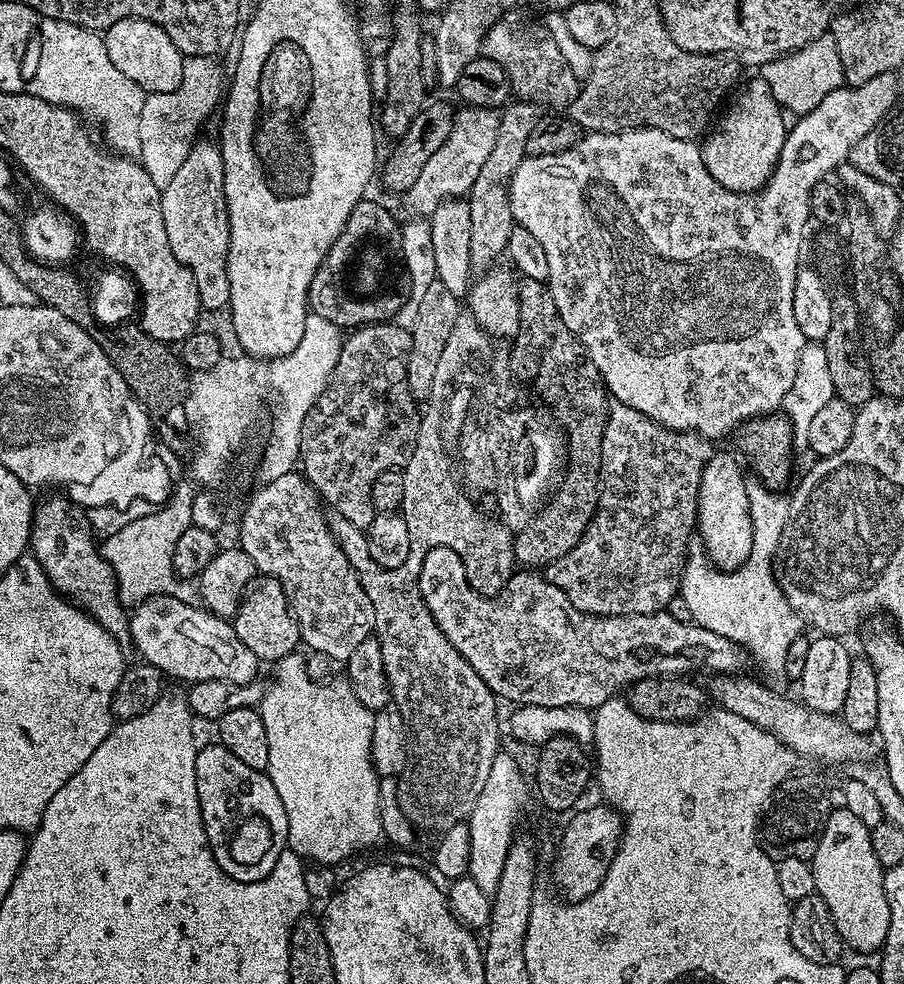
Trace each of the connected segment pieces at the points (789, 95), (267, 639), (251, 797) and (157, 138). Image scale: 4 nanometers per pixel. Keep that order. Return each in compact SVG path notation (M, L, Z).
M821 38L799 48L797 52L789 52L779 60L763 65L762 78L770 82L770 90L781 106L789 113L792 111L796 112L795 114L803 114L814 110L814 106L818 106L818 102L822 102L826 94L844 84L844 71L834 41Z
M261 575L255 582L249 584L248 591L240 599L240 605L231 625L238 638L242 638L243 644L248 649L254 650L256 659L260 662L264 660L275 662L291 656L302 644L300 631L296 619L292 616L292 609L288 606L282 582L266 575Z
M212 742L197 751L196 785L208 845L212 847L212 853L221 870L244 885L263 881L271 876L278 858L286 850L288 823L286 806L282 806L282 798L278 798L278 790L274 790L274 782L270 782L267 771L259 772L246 766L246 762L234 758L234 754L230 754L230 750L226 750L219 742Z
M189 56L184 62L181 85L176 90L170 93L147 93L144 97L142 122L138 122L138 163L144 167L146 174L150 174L154 186L161 190L170 186L182 162L186 162L186 154L190 154L193 144L197 143L201 135L200 127L221 103L220 68L216 64L219 63L202 56Z

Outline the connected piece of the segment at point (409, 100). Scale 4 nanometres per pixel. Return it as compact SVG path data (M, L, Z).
M400 12L394 16L394 31L392 40L388 43L388 52L384 55L382 67L388 75L388 85L384 88L384 109L379 109L378 124L391 138L399 138L406 134L406 130L414 118L421 112L426 103L424 91L426 85L422 78L422 46L420 41L420 24L416 21L417 13Z

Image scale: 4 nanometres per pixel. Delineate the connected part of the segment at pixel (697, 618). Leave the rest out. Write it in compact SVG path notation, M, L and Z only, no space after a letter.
M763 482L749 483L752 549L748 561L733 572L726 572L713 566L703 551L689 551L684 567L680 569L678 589L679 599L684 599L691 623L714 630L714 634L722 634L722 638L730 638L730 642L744 649L751 659L753 656L766 671L777 674L783 673L790 642L802 634L801 618L782 594L774 571L782 530L786 530L786 518L790 518L789 497L780 494Z

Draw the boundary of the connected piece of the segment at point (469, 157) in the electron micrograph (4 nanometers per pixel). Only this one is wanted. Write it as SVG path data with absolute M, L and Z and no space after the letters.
M464 106L461 109L461 112L459 109L453 115L450 138L446 138L446 142L438 150L434 150L433 156L426 161L426 166L422 166L422 174L418 174L414 186L410 186L410 190L403 193L404 208L409 212L409 217L431 218L434 210L438 210L438 206L443 200L467 197L478 178L478 170L482 170L482 166L486 166L486 162L490 158L490 150L494 150L494 138L498 138L500 112L495 108L473 108L471 106Z

